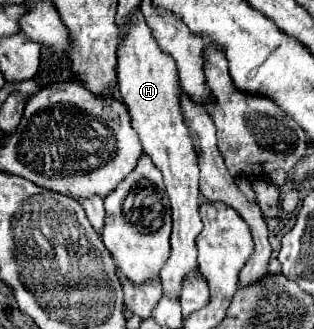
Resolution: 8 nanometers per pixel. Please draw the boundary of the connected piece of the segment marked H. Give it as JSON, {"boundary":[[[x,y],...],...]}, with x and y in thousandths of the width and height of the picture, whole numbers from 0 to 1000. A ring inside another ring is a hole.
{"boundary":[[[459,61],[427,73],[427,97],[401,109],[401,146],[376,146],[376,280],[420,353],[420,389],[446,413],[459,468],[478,474],[490,505],[522,529],[522,565],[548,620],[548,772],[516,815],[510,863],[522,900],[573,912],[586,851],[605,827],[631,821],[624,802],[624,723],[643,699],[631,650],[631,462],[618,450],[611,389],[580,340],[573,243],[554,182],[529,170],[490,122]]]}

